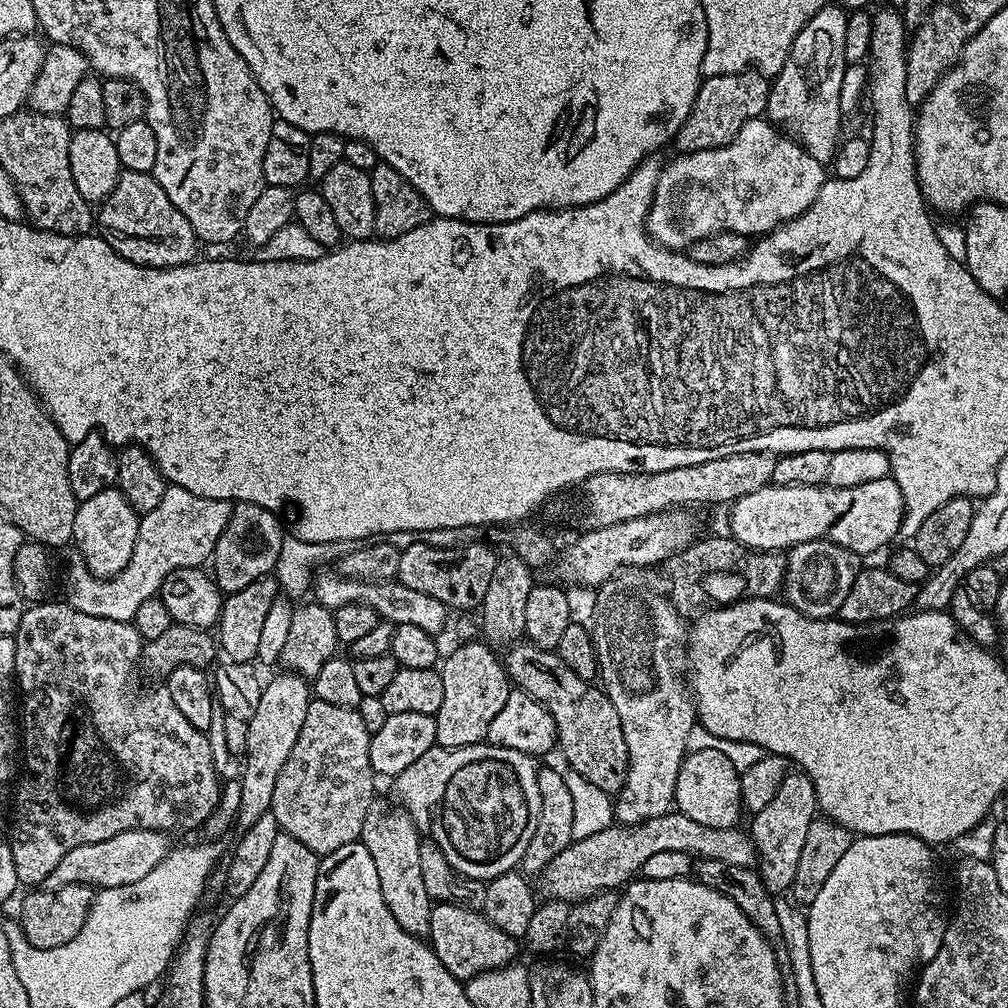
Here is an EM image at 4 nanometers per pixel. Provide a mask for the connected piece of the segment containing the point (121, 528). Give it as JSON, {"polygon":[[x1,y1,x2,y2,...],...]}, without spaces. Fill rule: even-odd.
{"polygon":[[113,486,102,490,102,494,94,494,94,498,86,498,76,505,74,514,74,548,77,548,79,559,93,576,110,579,117,576,130,562,130,554,134,554,134,542,138,538,138,526,141,513,126,502,120,489]]}

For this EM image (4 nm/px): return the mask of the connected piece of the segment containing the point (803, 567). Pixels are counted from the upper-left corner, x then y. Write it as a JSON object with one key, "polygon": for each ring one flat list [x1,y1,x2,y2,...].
{"polygon":[[827,538,802,542,787,549,784,561,783,599,810,618,818,622,827,621,835,617,842,602,846,602,846,594,850,594,850,586,854,586,854,578,858,571,856,563,858,560,853,553]]}

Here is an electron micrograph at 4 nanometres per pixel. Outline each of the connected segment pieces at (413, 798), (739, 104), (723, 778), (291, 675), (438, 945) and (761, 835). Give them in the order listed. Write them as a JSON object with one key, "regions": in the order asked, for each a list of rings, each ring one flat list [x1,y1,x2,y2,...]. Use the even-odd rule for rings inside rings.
{"regions":[[[489,742,461,748,437,746,426,750,418,762,406,766,406,770,394,778,395,799,412,817,417,829,439,846,454,870,487,882,504,872,513,871,523,861,526,846,530,844,530,838,534,838,534,830,538,830,542,794,538,794,540,768,536,762,535,755]],[[755,70,707,77,700,85,686,122,676,131,675,147,680,147,679,151,686,153,729,144,746,122,767,113,769,87,769,77]],[[700,748,689,751,678,770,675,807,686,818,702,822,702,826,735,828,741,823,740,772,732,760,720,748]],[[284,670,281,673,281,676,264,684,258,707,247,721,246,750,242,757,244,773,240,772,238,776,242,786,242,800,235,821,235,827,240,830,254,826,262,814,270,811,274,782,278,782,278,774,282,774,282,766,286,766,286,758,290,758,290,750,294,750,294,742,298,740,302,721,306,718,310,699,309,681,295,672]],[[443,902,433,903,430,914,430,934,427,939,438,954,442,966,454,974,461,982,472,980,483,972,493,972,496,968,505,968,517,959,517,937,498,930,484,917,483,911,470,908,458,908]],[[792,770,789,771,786,778,782,778,778,794,774,794,772,801,762,811,755,813,751,817,752,828,750,827,750,835,752,845,756,848,758,871,762,882,769,892,784,894,791,889,794,882,794,874,798,874,798,858,802,854,802,845,806,843,806,834,810,830,810,822,817,819,817,816,816,791,810,782,810,778,803,770]]]}

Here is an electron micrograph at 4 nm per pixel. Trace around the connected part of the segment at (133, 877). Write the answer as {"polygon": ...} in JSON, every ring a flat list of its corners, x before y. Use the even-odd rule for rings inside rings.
{"polygon":[[130,829,104,840,81,841,81,844,62,856,62,861,45,879,43,887,61,889,68,885,86,885,92,888,130,886,144,875,150,874,170,851,169,838,163,831,154,829]]}

